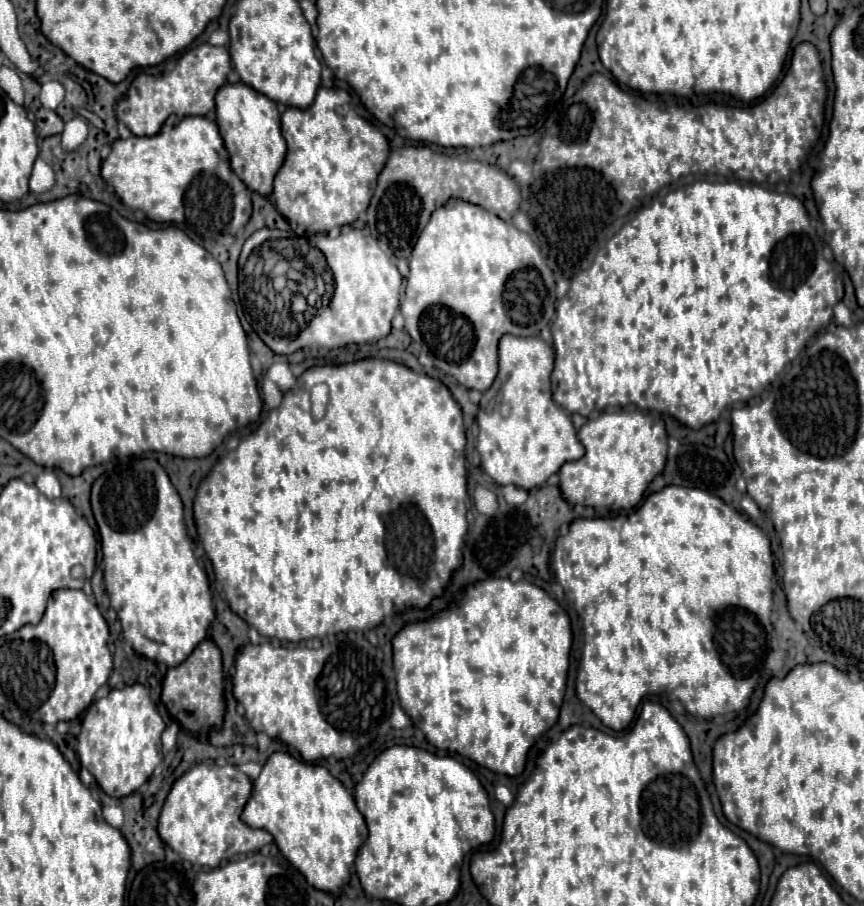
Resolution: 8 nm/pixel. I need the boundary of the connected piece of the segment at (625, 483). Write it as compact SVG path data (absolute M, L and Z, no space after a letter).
M640 410L602 412L578 430L578 440L586 448L580 460L564 462L560 468L560 490L570 504L592 508L634 508L650 480L664 470L668 436L664 420Z

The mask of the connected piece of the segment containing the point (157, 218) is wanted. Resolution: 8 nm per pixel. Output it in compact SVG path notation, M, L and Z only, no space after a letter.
M186 116L176 126L166 122L154 136L130 136L114 140L108 158L102 162L102 178L114 188L118 198L128 208L142 210L154 222L188 224L198 238L208 242L234 236L238 228L242 228L252 216L250 190L232 172L218 126L206 116Z

